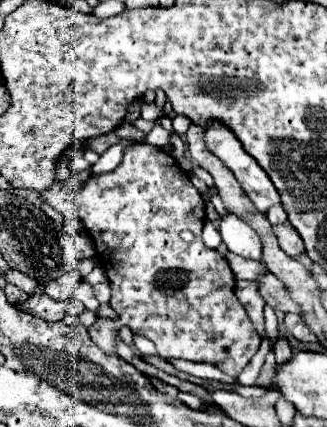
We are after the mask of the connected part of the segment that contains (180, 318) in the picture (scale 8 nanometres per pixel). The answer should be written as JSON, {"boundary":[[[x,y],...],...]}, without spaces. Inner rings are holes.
{"boundary":[[[133,143],[125,149],[123,161],[115,171],[87,179],[77,193],[77,209],[89,237],[95,243],[97,259],[111,283],[113,293],[109,305],[117,313],[117,319],[97,317],[97,321],[87,327],[93,343],[107,353],[117,353],[115,343],[119,329],[129,327],[133,335],[151,339],[161,359],[175,357],[205,361],[217,365],[223,373],[237,377],[257,353],[261,339],[247,317],[245,307],[235,297],[235,275],[227,259],[215,249],[209,249],[201,239],[205,201],[177,161],[159,147]],[[183,231],[191,231],[193,241],[183,241]]]}

